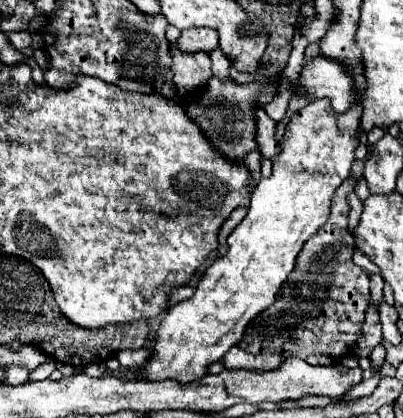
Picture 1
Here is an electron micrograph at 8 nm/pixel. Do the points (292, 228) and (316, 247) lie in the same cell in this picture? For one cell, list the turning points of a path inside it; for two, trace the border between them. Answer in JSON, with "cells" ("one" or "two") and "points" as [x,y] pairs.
{"cells":"two","points":[[297,257],[303,246],[307,243],[307,240],[322,227]]}

